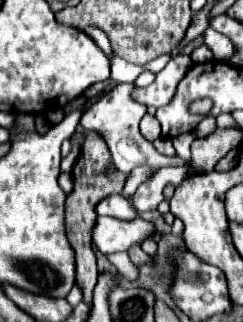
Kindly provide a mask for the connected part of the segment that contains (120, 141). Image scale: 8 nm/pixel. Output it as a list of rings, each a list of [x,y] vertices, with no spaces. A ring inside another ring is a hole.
[[[120,83],[112,93],[104,95],[100,101],[96,101],[94,105],[90,105],[90,107],[86,109],[86,113],[82,115],[82,119],[80,119],[80,127],[82,127],[82,129],[94,131],[94,133],[98,133],[98,135],[106,141],[112,159],[118,161],[116,165],[118,165],[120,171],[124,171],[124,169],[132,171],[138,163],[136,163],[136,159],[116,159],[116,157],[144,155],[144,157],[146,157],[146,159],[144,159],[146,165],[156,167],[156,155],[160,155],[160,153],[154,149],[153,143],[150,143],[148,139],[144,139],[142,133],[140,133],[138,123],[140,123],[140,119],[146,115],[146,107],[132,101],[132,97],[130,97],[132,89],[134,89],[132,83]],[[122,161],[126,161],[126,163],[122,163]]]

